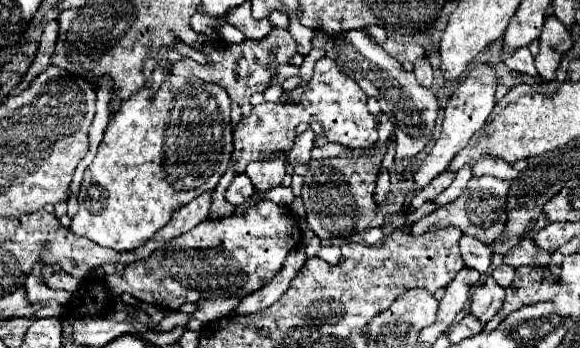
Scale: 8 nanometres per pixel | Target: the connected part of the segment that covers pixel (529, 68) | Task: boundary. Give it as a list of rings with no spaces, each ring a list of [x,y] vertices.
[[[519,48],[519,52],[511,54],[511,56],[503,56],[503,64],[509,68],[509,70],[517,70],[517,72],[523,72],[527,76],[533,76],[537,80],[537,84],[547,84],[545,78],[539,76],[535,64],[533,64],[533,54],[529,52],[529,48]]]

